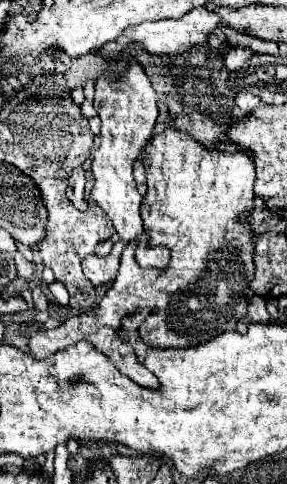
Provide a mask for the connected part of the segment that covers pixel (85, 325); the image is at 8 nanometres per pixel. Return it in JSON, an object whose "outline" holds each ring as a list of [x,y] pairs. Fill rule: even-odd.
{"outline":[[[166,128],[162,134],[152,136],[142,148],[140,158],[144,162],[148,178],[148,194],[144,196],[140,210],[146,232],[150,234],[150,244],[164,244],[172,252],[172,262],[168,270],[160,272],[156,269],[140,268],[134,262],[134,242],[128,244],[120,258],[120,272],[106,296],[100,300],[100,304],[92,312],[82,312],[74,318],[68,318],[54,330],[32,334],[28,348],[34,358],[48,358],[60,350],[66,350],[78,340],[90,340],[122,374],[132,378],[136,384],[146,388],[158,388],[158,378],[154,378],[152,372],[142,368],[137,358],[131,357],[127,342],[122,342],[116,336],[120,320],[128,312],[148,310],[146,322],[140,326],[140,334],[146,344],[158,348],[198,346],[202,342],[208,342],[210,338],[216,338],[222,332],[236,330],[238,320],[246,316],[250,304],[250,298],[244,294],[244,290],[250,288],[250,282],[254,278],[254,234],[250,222],[242,222],[242,214],[248,214],[252,218],[254,212],[256,170],[254,162],[250,160],[250,154],[246,154],[244,150],[228,152],[216,146],[206,146],[200,140],[192,138],[188,132],[176,128]]]}

